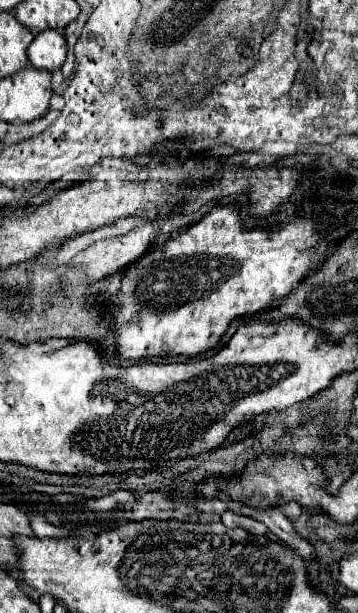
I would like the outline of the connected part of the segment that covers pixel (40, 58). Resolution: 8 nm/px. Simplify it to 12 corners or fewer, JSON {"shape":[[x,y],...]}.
{"shape":[[38,33],[28,59],[38,69],[60,69],[66,59],[64,35]]}

